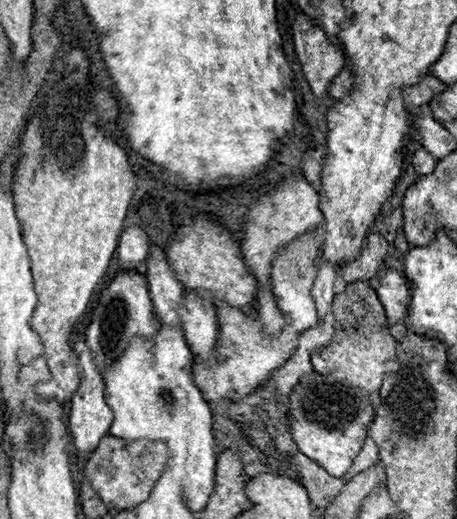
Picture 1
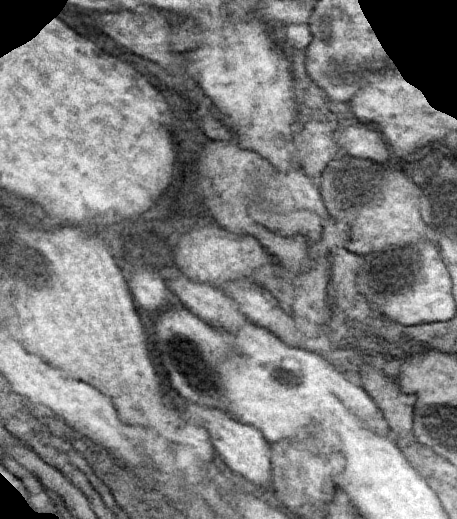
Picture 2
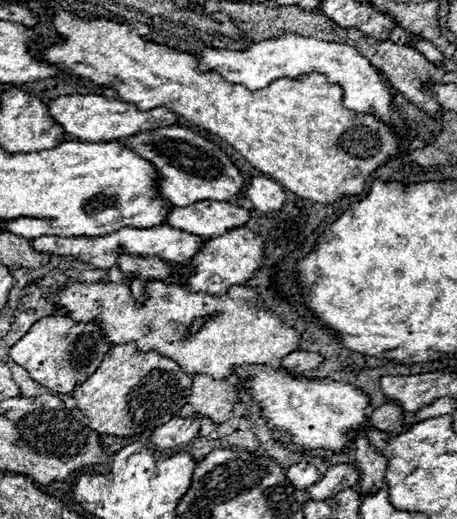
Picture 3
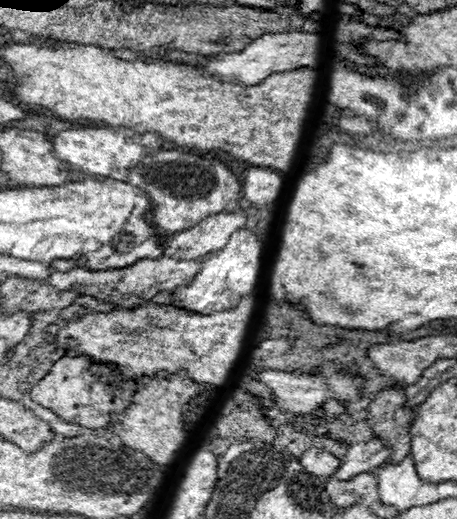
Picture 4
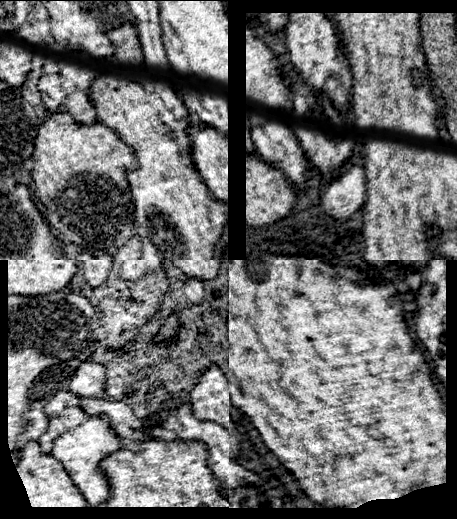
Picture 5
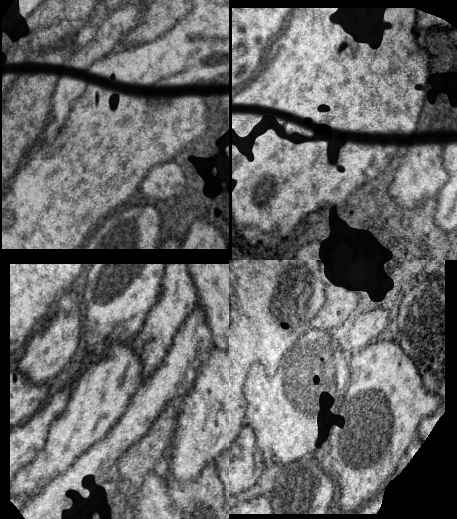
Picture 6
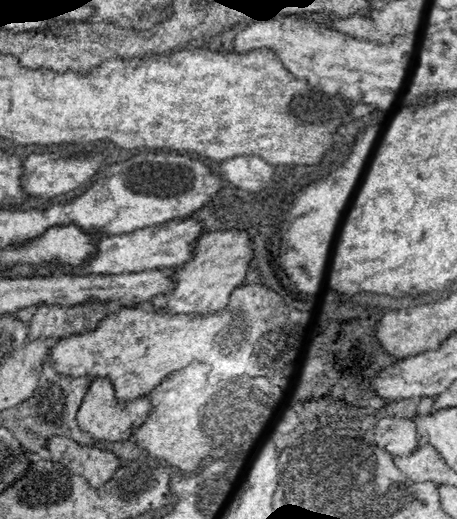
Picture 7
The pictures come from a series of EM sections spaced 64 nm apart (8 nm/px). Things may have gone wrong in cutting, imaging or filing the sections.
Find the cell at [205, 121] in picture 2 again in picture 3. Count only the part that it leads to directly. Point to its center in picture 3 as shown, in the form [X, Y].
[299, 362]

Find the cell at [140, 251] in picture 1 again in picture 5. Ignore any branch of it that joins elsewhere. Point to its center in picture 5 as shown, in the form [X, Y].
[343, 198]

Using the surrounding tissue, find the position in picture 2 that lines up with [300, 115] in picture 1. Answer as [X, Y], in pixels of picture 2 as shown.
[162, 90]

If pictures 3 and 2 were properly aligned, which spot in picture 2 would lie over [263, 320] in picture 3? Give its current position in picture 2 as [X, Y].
[227, 190]

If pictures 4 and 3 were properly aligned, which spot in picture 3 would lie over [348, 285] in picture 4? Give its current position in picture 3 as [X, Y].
[370, 315]

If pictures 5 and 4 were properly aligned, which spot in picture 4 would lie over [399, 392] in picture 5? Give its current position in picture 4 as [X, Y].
[448, 187]

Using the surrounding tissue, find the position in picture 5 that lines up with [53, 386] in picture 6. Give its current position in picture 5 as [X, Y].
[271, 25]

